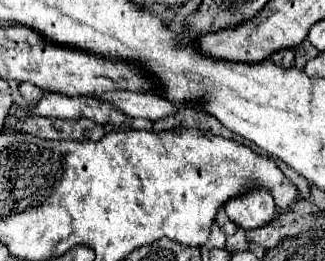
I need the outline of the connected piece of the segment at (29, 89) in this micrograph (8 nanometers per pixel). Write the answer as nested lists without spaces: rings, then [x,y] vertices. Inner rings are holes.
[[[20,83],[20,93],[22,93],[22,97],[24,97],[28,103],[38,101],[38,99],[42,97],[42,91],[40,91],[36,85],[32,85],[32,83]]]

